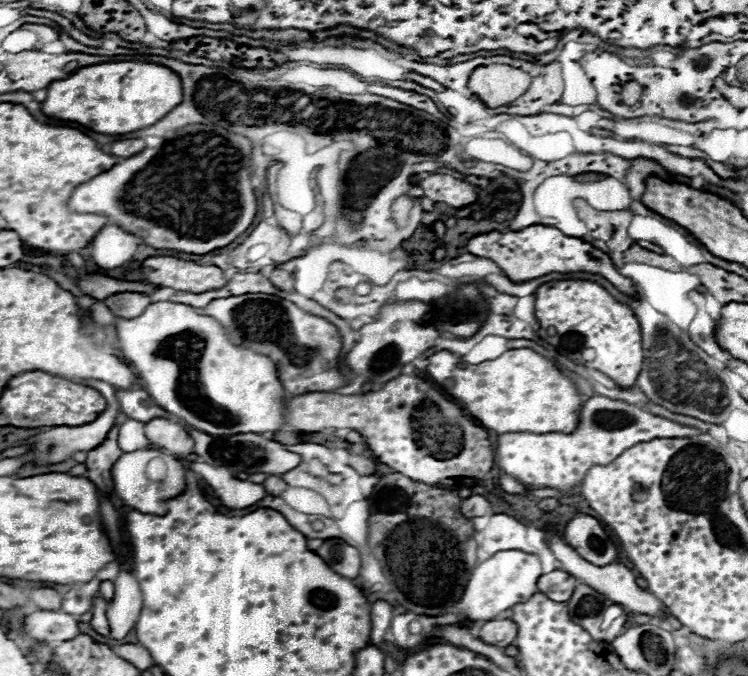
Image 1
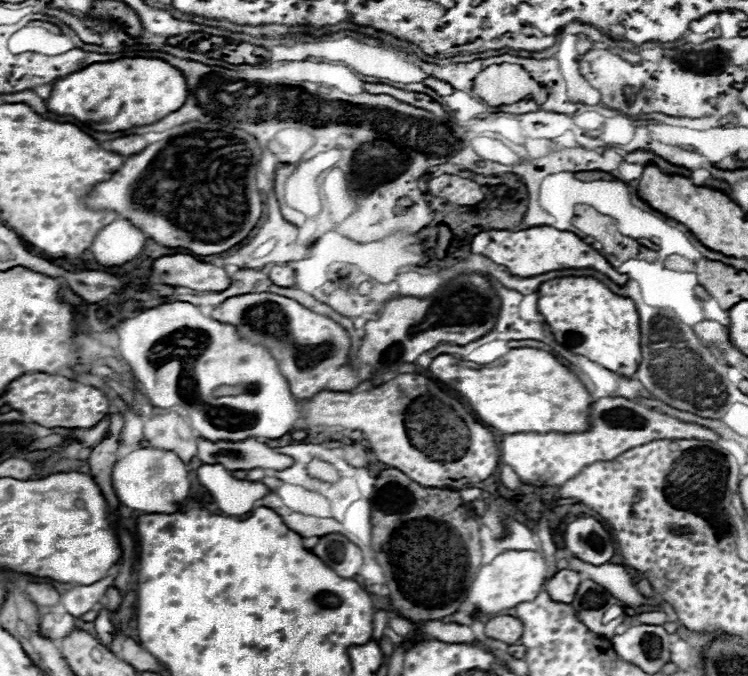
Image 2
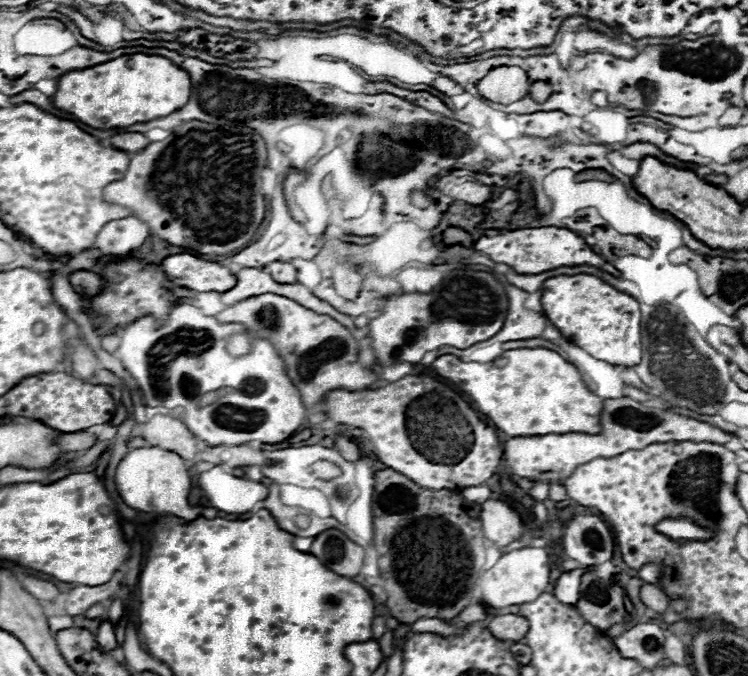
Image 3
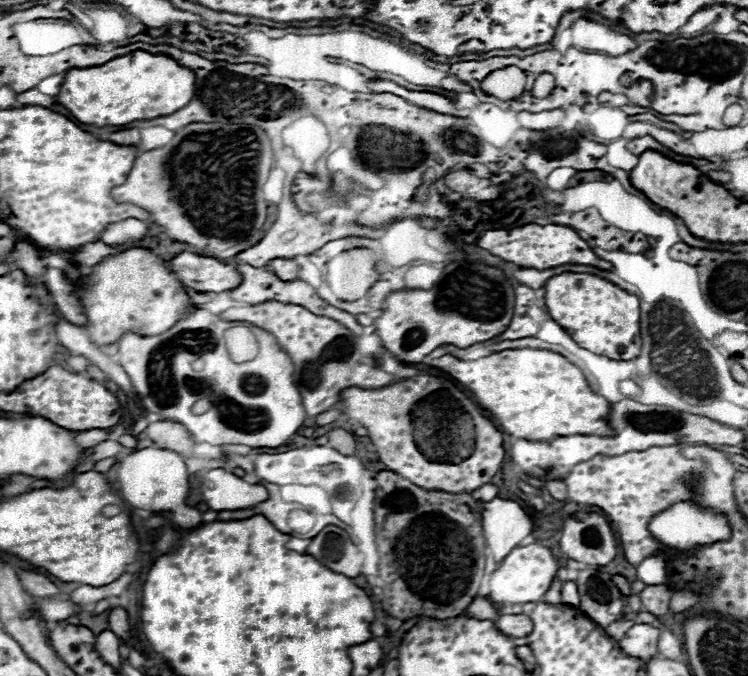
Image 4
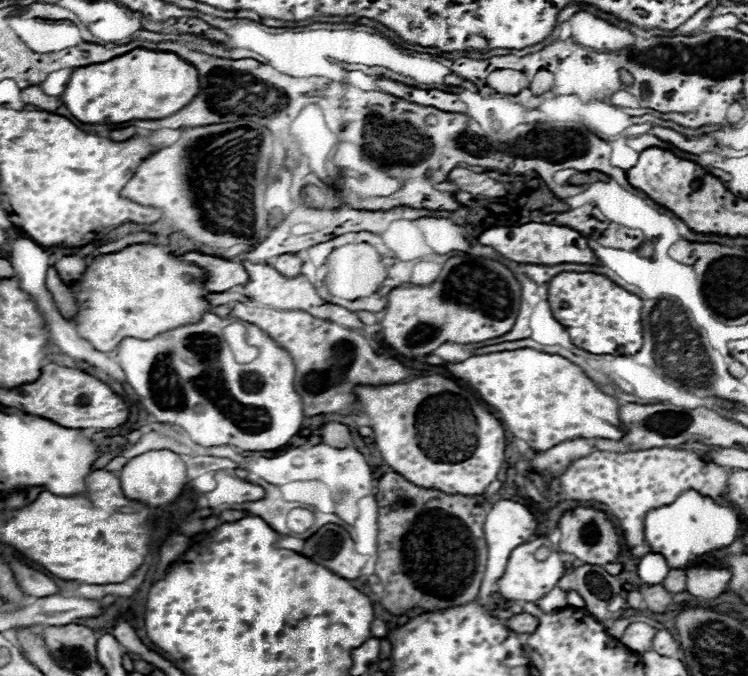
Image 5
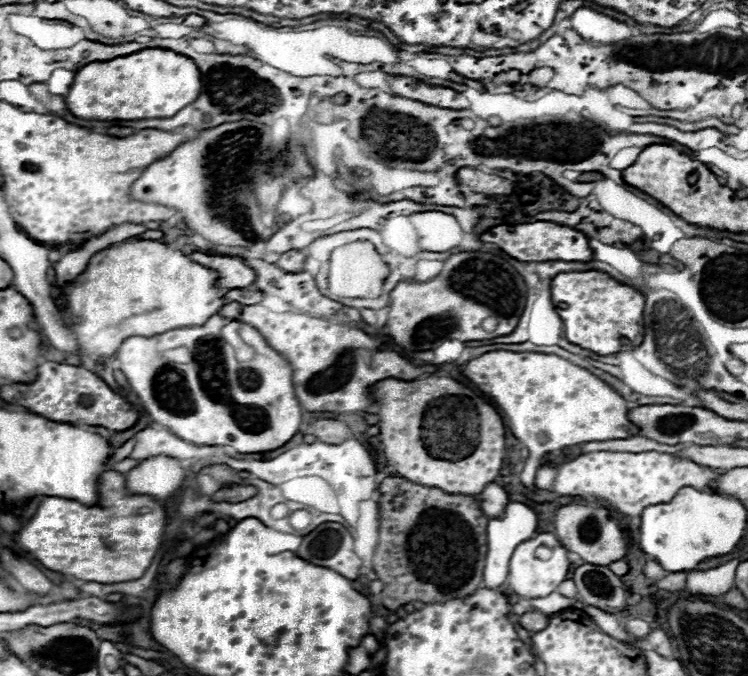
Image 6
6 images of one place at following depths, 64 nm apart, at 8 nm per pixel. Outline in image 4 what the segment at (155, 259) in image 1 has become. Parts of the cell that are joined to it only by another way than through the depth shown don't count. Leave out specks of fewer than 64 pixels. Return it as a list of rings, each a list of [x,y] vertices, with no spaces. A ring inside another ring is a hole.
[[[192,252],[174,256],[170,260],[170,268],[186,288],[196,292],[224,292],[236,288],[242,282],[242,276],[234,266]]]

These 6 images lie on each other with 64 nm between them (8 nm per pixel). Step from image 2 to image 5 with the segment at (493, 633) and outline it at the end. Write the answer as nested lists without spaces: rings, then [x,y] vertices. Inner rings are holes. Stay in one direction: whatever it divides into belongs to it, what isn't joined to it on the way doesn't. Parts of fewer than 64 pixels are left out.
[[[526,612],[516,614],[516,616],[506,620],[506,628],[516,632],[516,634],[532,634],[536,630],[536,626],[538,626],[538,620],[532,614],[526,614]]]

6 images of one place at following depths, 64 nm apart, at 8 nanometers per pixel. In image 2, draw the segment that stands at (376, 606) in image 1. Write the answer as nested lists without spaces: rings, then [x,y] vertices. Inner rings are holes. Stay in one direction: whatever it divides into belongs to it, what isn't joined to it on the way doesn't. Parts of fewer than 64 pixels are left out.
[[[376,610],[374,612],[374,632],[372,632],[372,640],[380,640],[384,636],[384,630],[388,628],[388,614],[386,610]]]

